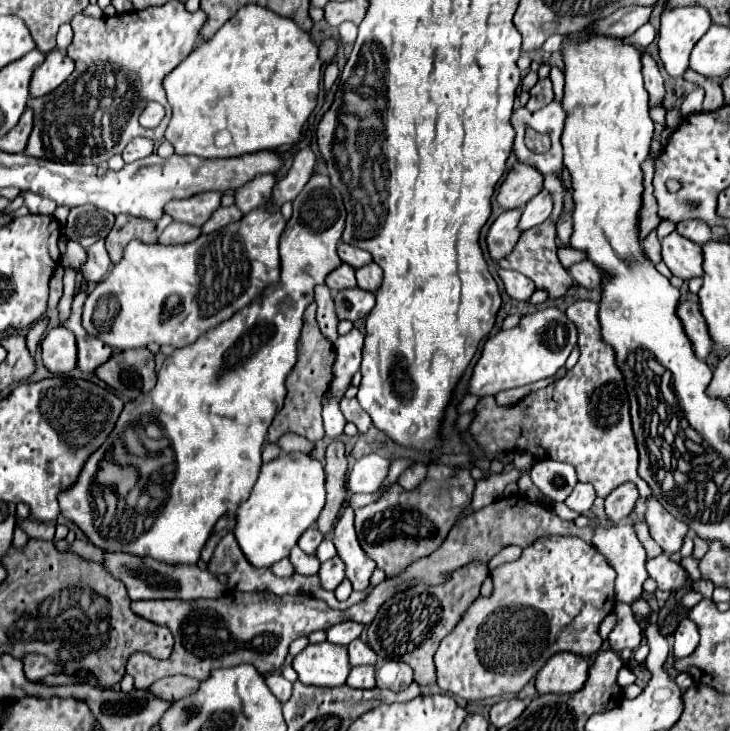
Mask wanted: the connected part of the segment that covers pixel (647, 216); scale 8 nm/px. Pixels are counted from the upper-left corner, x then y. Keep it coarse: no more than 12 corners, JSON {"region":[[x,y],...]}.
{"region":[[646,158],[640,236],[660,224],[654,200],[654,162]]}

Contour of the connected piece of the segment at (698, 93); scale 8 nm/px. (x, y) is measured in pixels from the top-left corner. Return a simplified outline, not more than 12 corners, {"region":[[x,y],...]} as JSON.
{"region":[[696,88],[680,107],[681,116],[699,113],[705,91]]}

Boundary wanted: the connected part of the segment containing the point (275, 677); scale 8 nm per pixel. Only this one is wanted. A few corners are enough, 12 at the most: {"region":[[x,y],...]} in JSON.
{"region":[[282,674],[266,678],[270,692],[282,704],[292,696],[292,682]]}

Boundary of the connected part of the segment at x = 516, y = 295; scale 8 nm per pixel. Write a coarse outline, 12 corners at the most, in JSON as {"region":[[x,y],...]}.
{"region":[[498,270],[514,300],[528,300],[534,282],[514,270]]}

